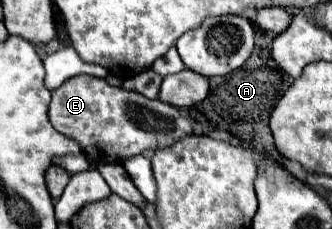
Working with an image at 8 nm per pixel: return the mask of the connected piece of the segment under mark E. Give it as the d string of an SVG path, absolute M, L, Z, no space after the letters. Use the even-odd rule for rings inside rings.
M89 75L69 79L53 93L49 119L59 133L75 139L93 163L117 163L149 149L169 147L191 135L191 119L183 117L173 105L111 87L105 79Z

